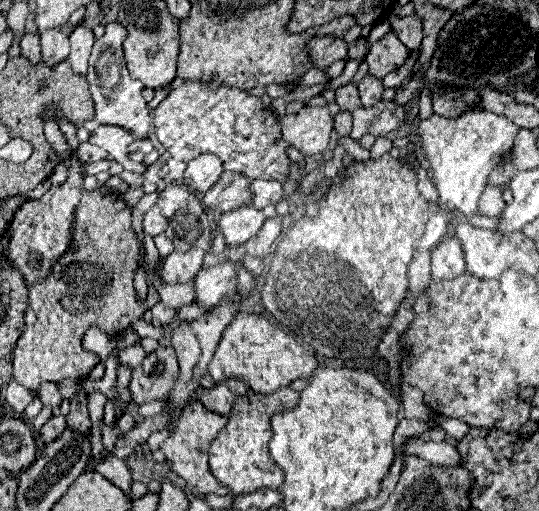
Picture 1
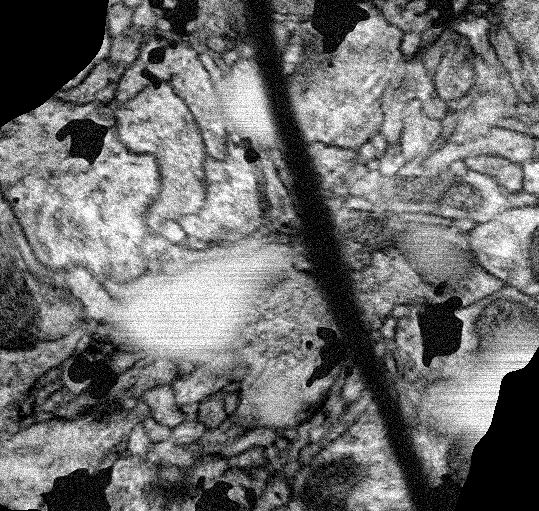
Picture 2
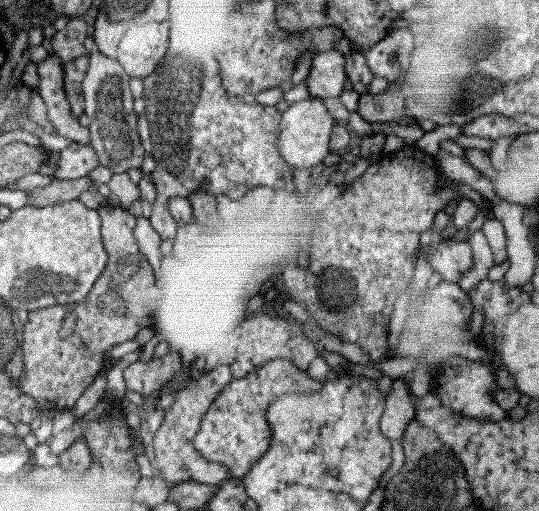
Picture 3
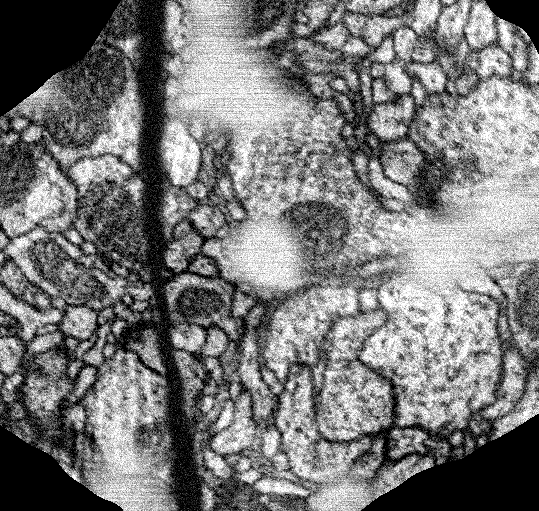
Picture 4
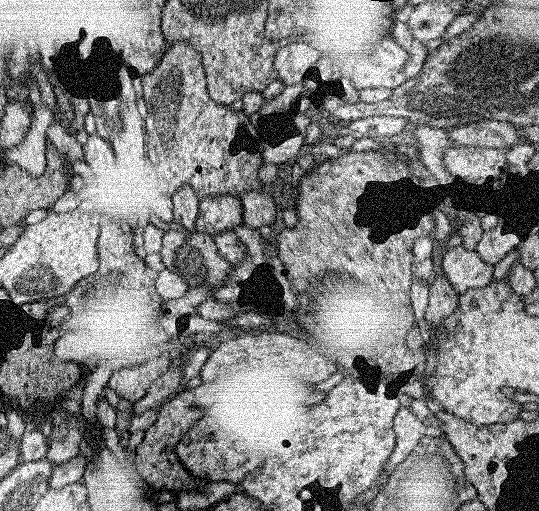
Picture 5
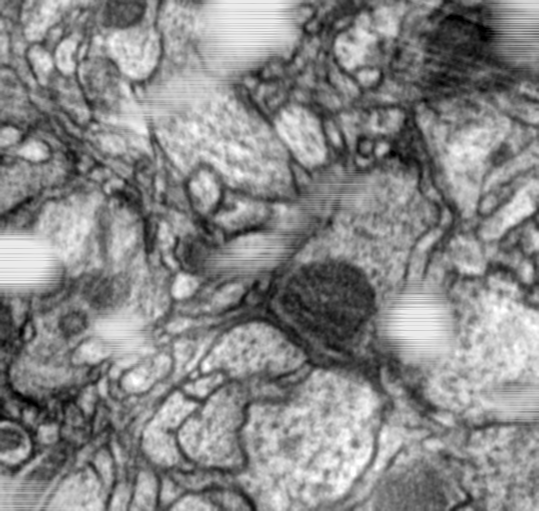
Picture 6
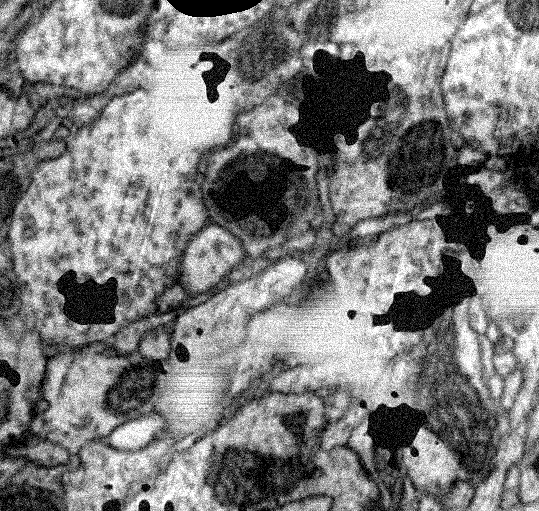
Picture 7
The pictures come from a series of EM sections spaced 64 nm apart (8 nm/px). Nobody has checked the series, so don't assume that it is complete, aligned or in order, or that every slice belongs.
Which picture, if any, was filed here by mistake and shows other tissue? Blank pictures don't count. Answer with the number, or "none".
7

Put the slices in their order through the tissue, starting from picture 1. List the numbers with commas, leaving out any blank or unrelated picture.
1, 6, 5, 4, 3, 2

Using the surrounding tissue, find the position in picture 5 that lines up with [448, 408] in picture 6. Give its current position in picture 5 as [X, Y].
[457, 408]

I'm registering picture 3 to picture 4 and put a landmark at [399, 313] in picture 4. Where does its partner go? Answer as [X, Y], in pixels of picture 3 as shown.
[324, 401]

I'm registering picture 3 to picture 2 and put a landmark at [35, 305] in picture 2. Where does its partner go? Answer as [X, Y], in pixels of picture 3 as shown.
[419, 458]

